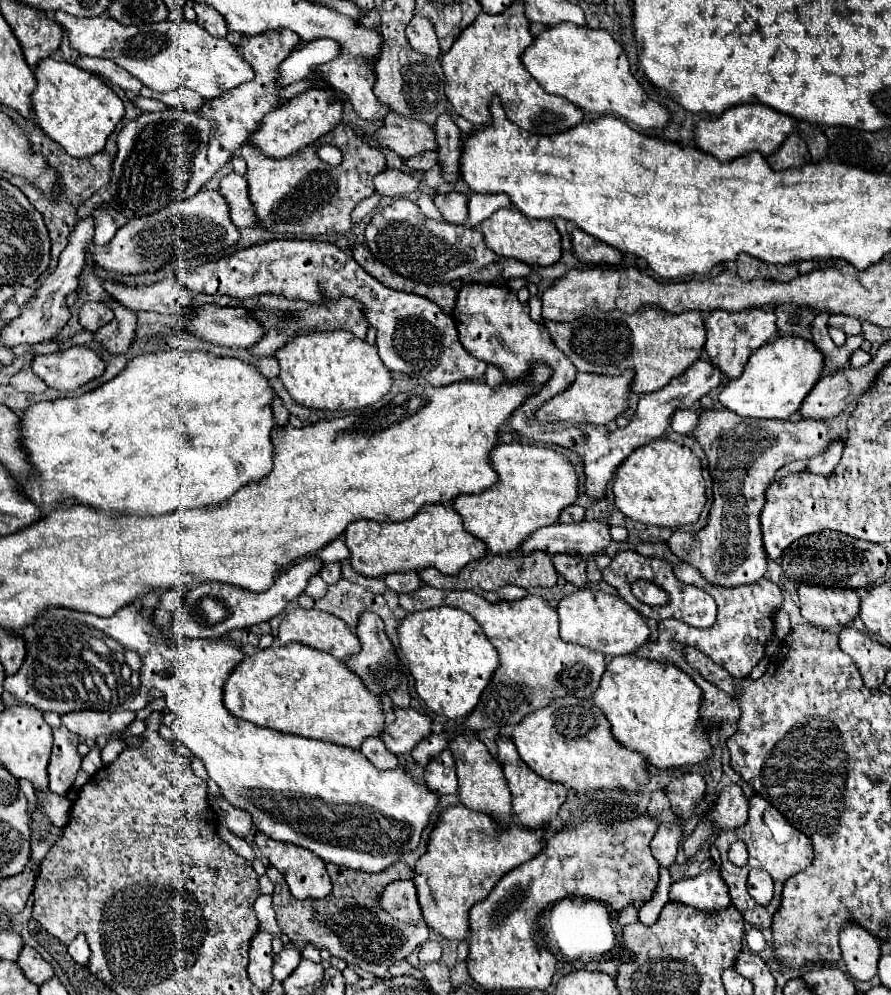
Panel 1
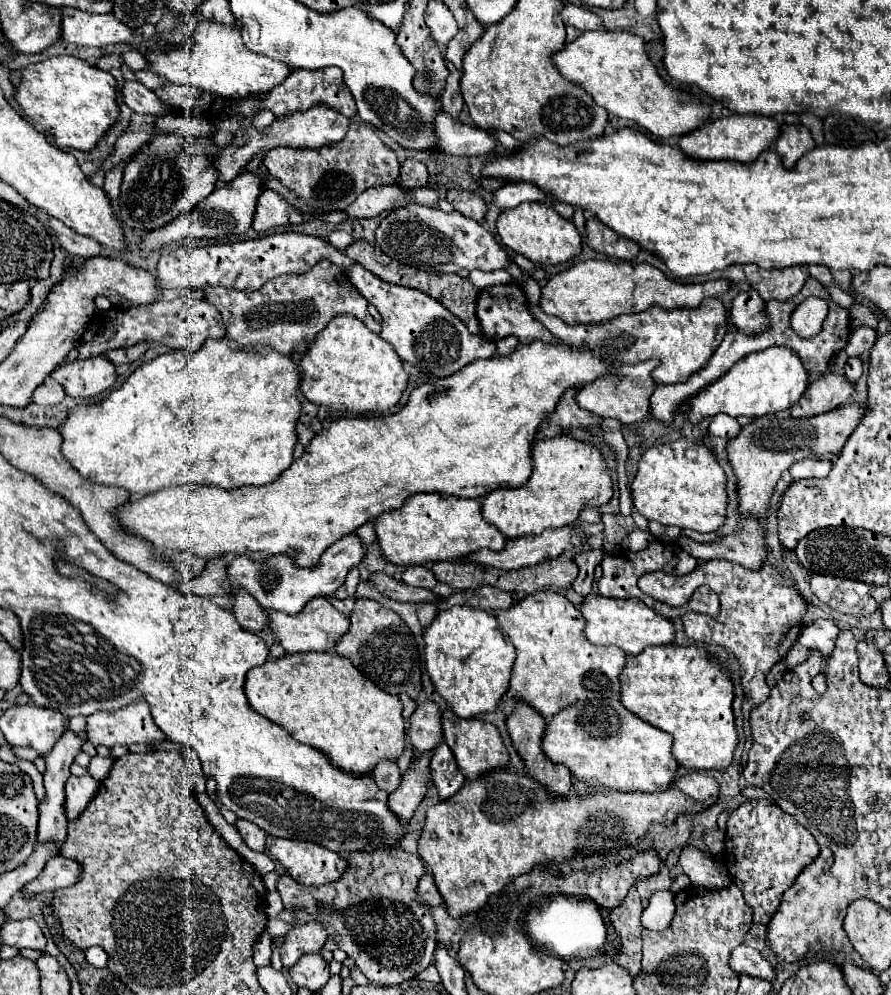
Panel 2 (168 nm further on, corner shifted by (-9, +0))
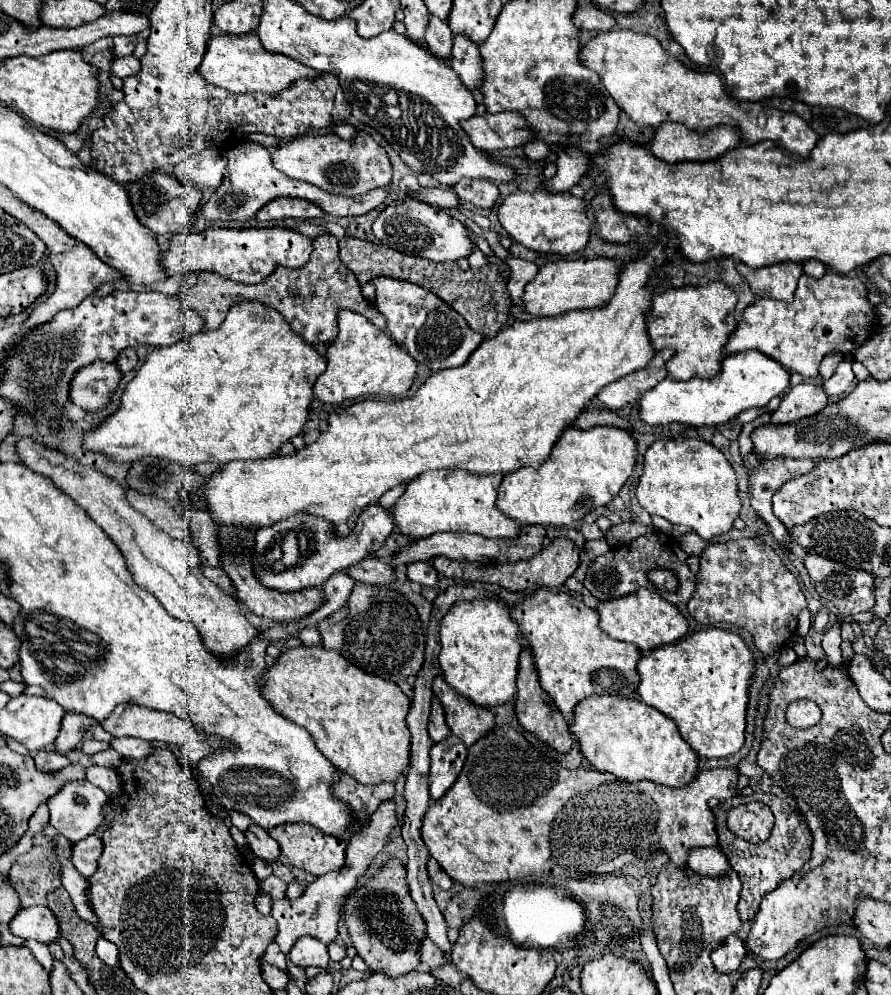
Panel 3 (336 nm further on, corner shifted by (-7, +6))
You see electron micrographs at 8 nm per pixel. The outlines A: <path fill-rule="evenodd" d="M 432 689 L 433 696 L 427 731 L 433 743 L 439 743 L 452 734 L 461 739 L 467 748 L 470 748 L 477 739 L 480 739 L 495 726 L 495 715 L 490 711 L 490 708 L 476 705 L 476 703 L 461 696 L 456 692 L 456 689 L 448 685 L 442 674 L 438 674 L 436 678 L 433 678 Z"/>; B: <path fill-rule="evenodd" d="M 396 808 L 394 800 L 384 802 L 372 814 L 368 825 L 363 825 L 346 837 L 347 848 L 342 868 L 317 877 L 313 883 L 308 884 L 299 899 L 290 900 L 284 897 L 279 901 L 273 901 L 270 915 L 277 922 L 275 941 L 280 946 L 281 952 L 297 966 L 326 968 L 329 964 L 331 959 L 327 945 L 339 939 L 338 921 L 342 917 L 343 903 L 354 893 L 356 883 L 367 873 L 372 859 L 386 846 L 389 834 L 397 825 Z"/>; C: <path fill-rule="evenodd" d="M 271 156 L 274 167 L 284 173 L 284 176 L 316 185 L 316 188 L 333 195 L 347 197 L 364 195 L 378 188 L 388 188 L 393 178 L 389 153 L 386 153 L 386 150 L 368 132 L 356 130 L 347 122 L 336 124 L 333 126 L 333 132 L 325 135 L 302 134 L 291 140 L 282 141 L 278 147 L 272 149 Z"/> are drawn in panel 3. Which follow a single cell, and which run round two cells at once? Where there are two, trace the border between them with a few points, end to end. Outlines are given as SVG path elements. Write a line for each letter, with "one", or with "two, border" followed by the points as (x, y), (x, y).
A: two, border (433, 696), (443, 708), (445, 722), (451, 733)
B: two, border (326, 946), (317, 938), (304, 934), (291, 946), (287, 955)
C: two, border (357, 130), (355, 136), (349, 140), (341, 138), (335, 132), (332, 132)

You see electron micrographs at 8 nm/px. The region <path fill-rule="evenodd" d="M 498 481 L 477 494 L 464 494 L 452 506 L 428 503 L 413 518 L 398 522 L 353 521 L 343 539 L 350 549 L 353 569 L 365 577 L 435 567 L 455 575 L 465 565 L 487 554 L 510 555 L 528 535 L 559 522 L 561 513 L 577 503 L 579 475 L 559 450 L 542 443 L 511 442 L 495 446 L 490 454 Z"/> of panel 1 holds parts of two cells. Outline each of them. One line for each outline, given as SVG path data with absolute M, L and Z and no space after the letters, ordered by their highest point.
M511 442L495 446L490 454L493 469L498 475L498 481L477 494L464 494L453 500L452 506L463 519L465 529L469 534L478 537L487 545L488 552L495 555L510 555L517 553L518 547L528 535L559 522L561 513L569 505L577 503L579 495L579 475L571 465L571 461L559 450L542 443Z
M428 503L413 518L398 522L353 521L344 536L350 549L353 569L365 577L381 577L394 572L421 571L435 567L441 573L455 575L465 565L489 554L484 541L469 534L463 519L453 506Z

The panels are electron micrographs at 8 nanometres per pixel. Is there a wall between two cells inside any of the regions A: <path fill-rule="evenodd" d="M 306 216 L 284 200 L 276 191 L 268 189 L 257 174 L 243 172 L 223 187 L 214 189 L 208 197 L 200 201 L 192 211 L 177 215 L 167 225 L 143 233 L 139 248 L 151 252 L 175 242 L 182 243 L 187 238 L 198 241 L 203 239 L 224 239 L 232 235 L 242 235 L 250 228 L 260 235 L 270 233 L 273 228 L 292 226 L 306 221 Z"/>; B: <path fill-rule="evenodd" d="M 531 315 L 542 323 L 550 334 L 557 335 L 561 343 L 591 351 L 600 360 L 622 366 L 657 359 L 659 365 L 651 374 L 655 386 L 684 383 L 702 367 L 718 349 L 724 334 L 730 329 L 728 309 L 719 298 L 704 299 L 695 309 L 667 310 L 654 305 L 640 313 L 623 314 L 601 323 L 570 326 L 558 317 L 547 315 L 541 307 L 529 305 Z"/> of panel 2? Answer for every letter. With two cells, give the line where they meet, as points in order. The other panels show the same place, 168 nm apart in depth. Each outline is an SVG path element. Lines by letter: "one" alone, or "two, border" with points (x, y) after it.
A: two, border (265, 187), (257, 196), (252, 215), (252, 226)
B: one

